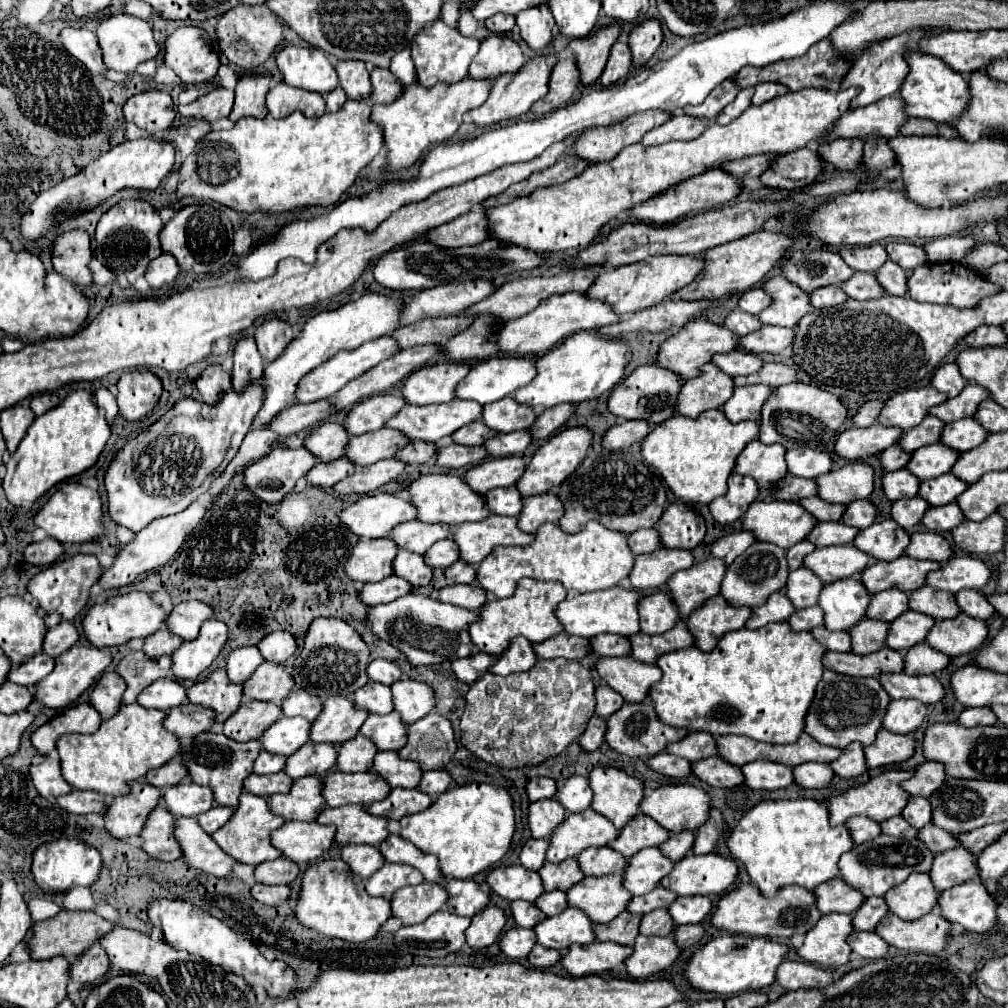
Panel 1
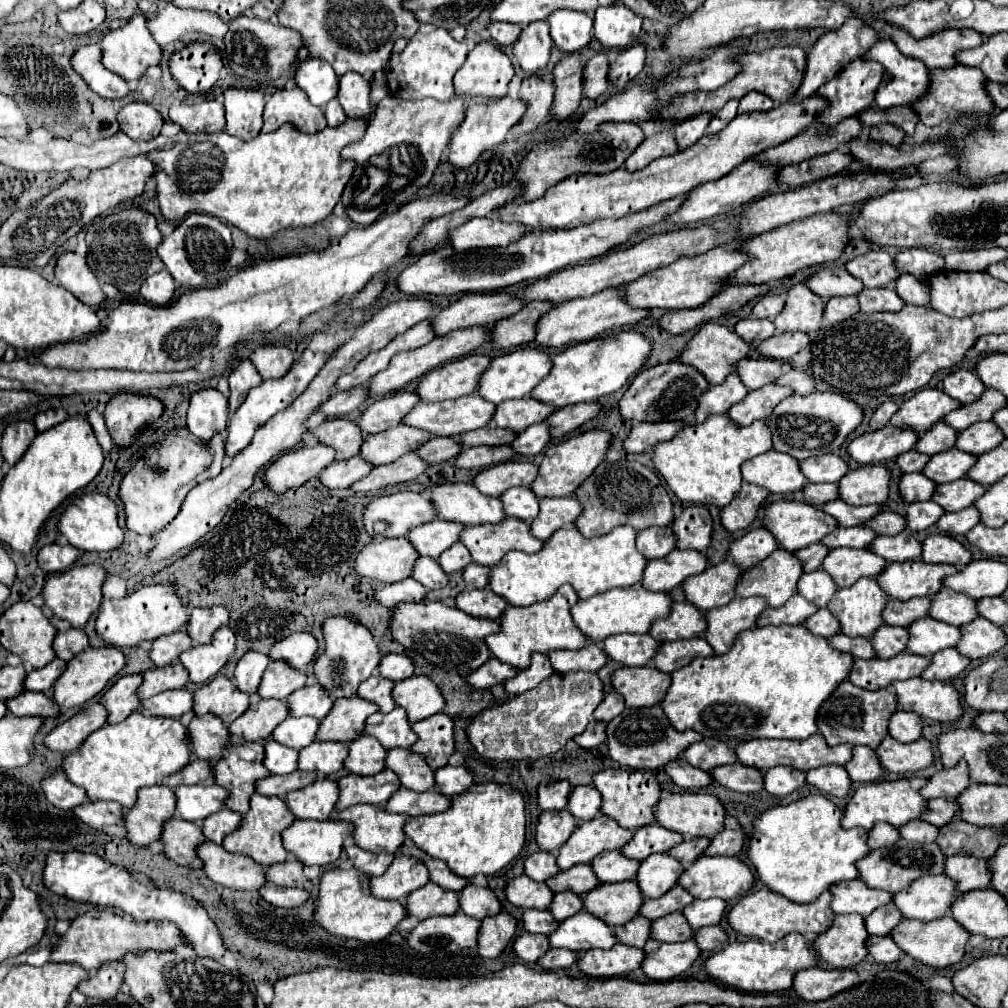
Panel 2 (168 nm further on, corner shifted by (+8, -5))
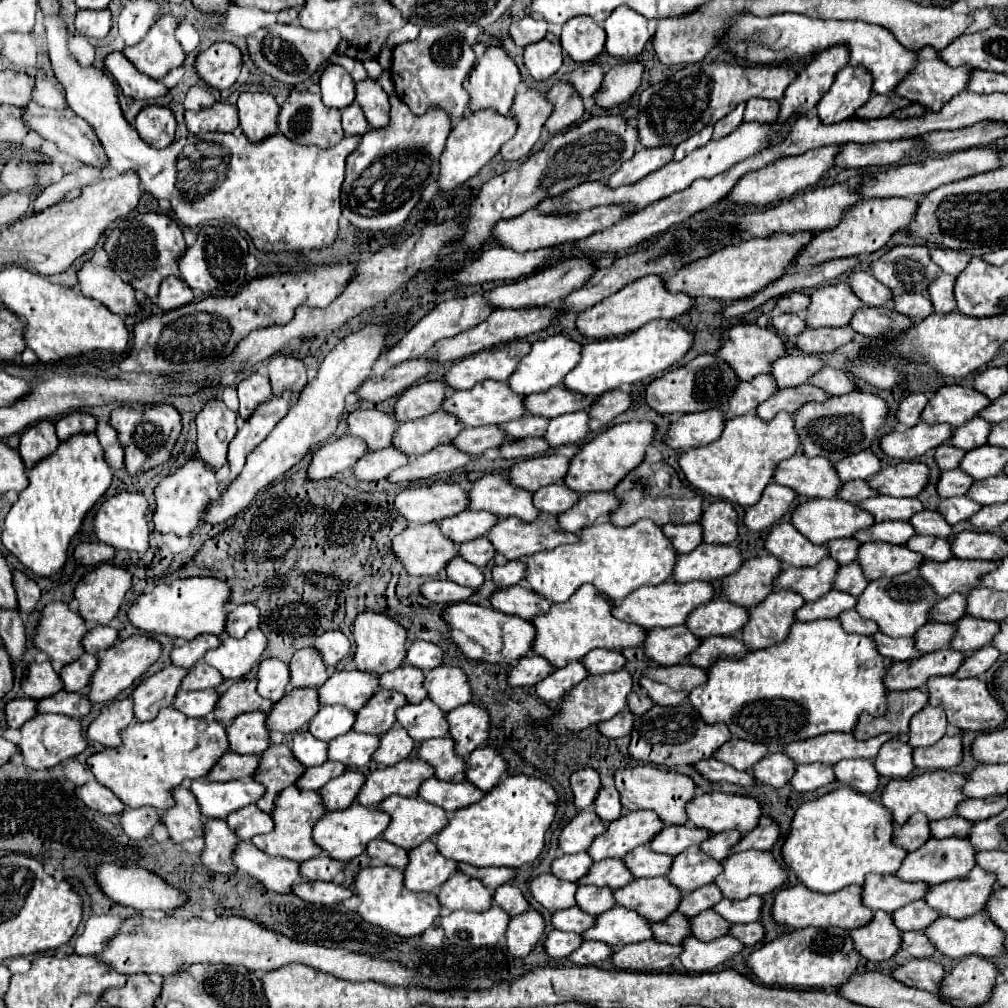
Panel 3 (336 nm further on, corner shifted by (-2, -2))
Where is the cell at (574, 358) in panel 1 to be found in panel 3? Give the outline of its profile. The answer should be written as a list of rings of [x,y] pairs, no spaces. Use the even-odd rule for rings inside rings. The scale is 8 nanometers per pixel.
[[[656,320],[622,338],[594,340],[582,346],[582,358],[578,366],[566,374],[562,384],[568,390],[580,392],[584,396],[600,396],[608,390],[620,388],[622,384],[634,384],[638,380],[664,374],[670,366],[682,360],[690,346],[692,346],[690,332],[686,332],[672,320]]]

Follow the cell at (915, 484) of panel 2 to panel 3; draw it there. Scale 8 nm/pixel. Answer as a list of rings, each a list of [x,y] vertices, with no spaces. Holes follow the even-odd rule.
[[[944,470],[936,482],[936,492],[940,498],[950,498],[950,496],[962,496],[968,486],[972,484],[972,478],[968,474],[956,470]]]

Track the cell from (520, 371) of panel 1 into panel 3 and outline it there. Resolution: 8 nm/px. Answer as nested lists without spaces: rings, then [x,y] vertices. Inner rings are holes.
[[[562,334],[550,336],[546,340],[532,344],[530,352],[524,356],[524,360],[520,360],[520,364],[516,366],[516,370],[508,378],[508,386],[512,392],[516,392],[520,396],[546,392],[548,388],[558,386],[562,382],[562,378],[578,364],[578,360],[580,360],[580,344],[578,342],[574,342]]]

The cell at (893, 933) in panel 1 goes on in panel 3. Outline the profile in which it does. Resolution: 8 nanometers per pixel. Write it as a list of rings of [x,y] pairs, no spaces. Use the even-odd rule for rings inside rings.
[[[984,912],[966,916],[960,920],[954,920],[950,916],[938,916],[922,932],[928,936],[928,940],[932,940],[934,948],[948,958],[964,958],[964,956],[972,956],[972,954],[982,956],[982,958],[994,958],[1004,952],[1004,946],[1002,946],[1004,932]]]

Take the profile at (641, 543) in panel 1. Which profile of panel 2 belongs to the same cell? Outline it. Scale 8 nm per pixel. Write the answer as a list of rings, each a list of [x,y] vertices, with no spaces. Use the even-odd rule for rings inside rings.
[[[648,527],[644,531],[638,531],[636,547],[648,559],[660,559],[676,549],[676,535],[670,527]]]

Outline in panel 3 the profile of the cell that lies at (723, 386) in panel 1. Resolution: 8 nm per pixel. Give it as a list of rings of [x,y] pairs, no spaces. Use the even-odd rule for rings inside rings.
[[[760,374],[748,382],[740,382],[732,396],[728,398],[726,418],[736,418],[746,412],[754,412],[760,402],[770,398],[776,392],[776,382],[768,374]]]

